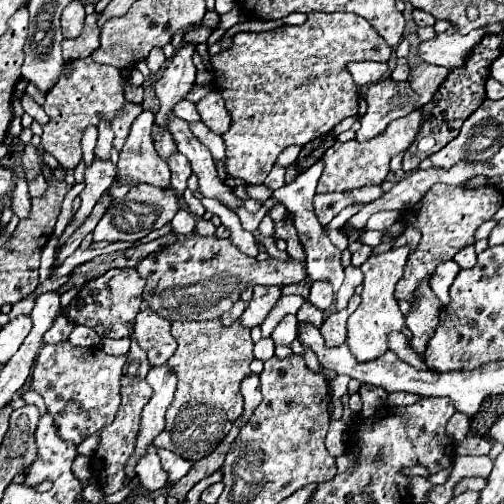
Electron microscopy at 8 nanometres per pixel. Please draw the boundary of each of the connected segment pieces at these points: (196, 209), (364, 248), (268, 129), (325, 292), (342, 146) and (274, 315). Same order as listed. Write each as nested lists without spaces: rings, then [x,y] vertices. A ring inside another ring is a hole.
[[[186,189],[182,197],[184,197],[184,201],[186,201],[186,205],[188,205],[188,211],[190,211],[190,213],[194,213],[196,217],[202,217],[202,215],[206,213],[204,205],[200,203],[200,199],[198,199],[198,197],[194,197],[194,195],[192,195],[192,191],[188,191],[188,189]]]
[[[354,231],[354,235],[348,235],[348,239],[350,239],[348,249],[350,249],[350,253],[352,253],[352,265],[360,267],[360,265],[370,257],[372,247],[358,243],[358,233],[356,233],[356,231]]]
[[[308,13],[304,25],[282,25],[272,31],[252,33],[240,31],[234,35],[234,45],[210,57],[214,67],[216,89],[226,101],[232,115],[232,127],[222,135],[226,143],[226,173],[252,185],[260,185],[270,173],[276,157],[288,145],[306,145],[308,141],[330,133],[342,119],[358,111],[358,85],[346,71],[348,61],[387,63],[392,49],[376,30],[354,13]]]
[[[320,279],[320,281],[312,281],[312,287],[310,287],[310,303],[320,307],[322,311],[330,309],[330,305],[334,303],[334,291],[332,291],[332,285],[330,281],[326,279]]]
[[[412,111],[410,115],[398,119],[398,121],[392,121],[386,131],[370,141],[364,141],[364,143],[358,143],[356,139],[352,141],[346,141],[346,143],[340,143],[336,141],[324,155],[322,155],[322,163],[324,163],[324,171],[322,171],[322,177],[318,181],[318,187],[316,187],[316,193],[350,193],[352,189],[360,189],[364,185],[380,185],[386,175],[388,175],[388,163],[394,155],[406,151],[412,141],[416,139],[416,133],[420,129],[420,123],[422,123],[422,111]]]
[[[284,295],[284,297],[280,297],[280,301],[274,305],[274,309],[266,317],[266,321],[260,325],[262,337],[270,337],[272,331],[276,329],[276,325],[282,321],[282,317],[286,317],[290,313],[296,315],[302,303],[304,303],[304,299],[300,295]]]

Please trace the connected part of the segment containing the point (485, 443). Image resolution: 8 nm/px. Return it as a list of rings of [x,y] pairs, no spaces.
[[[467,436],[459,445],[458,453],[460,455],[483,456],[488,455],[493,443],[482,437]]]

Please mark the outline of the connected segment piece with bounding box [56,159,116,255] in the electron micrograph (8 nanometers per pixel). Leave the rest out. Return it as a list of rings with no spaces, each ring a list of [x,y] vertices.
[[[94,159],[94,163],[90,167],[86,167],[86,175],[84,175],[84,181],[86,181],[86,187],[84,191],[80,193],[80,199],[82,199],[82,205],[80,209],[76,211],[74,219],[68,223],[68,227],[64,229],[64,233],[60,235],[60,245],[56,249],[56,255],[60,251],[60,247],[68,241],[68,237],[84,223],[84,219],[92,213],[92,207],[96,205],[96,201],[100,199],[100,195],[112,187],[116,179],[116,165],[112,165],[110,161],[100,161],[100,159]]]

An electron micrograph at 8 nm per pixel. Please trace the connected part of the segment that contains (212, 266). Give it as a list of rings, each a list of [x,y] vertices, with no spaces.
[[[198,233],[190,235],[178,235],[178,239],[160,249],[158,253],[152,253],[144,257],[138,265],[136,271],[140,277],[146,279],[146,287],[142,291],[144,303],[162,315],[168,321],[206,321],[206,319],[216,319],[222,313],[226,313],[234,301],[240,299],[240,293],[246,287],[254,285],[290,285],[290,283],[300,283],[306,279],[306,265],[302,261],[278,261],[278,259],[266,259],[266,261],[256,261],[254,257],[244,255],[240,249],[230,239],[218,239],[218,237],[202,237]]]

